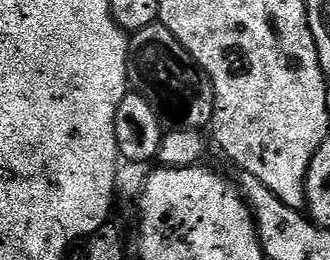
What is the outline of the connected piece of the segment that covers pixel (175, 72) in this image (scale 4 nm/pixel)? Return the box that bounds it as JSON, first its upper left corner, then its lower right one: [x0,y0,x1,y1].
[128,21,214,131]

